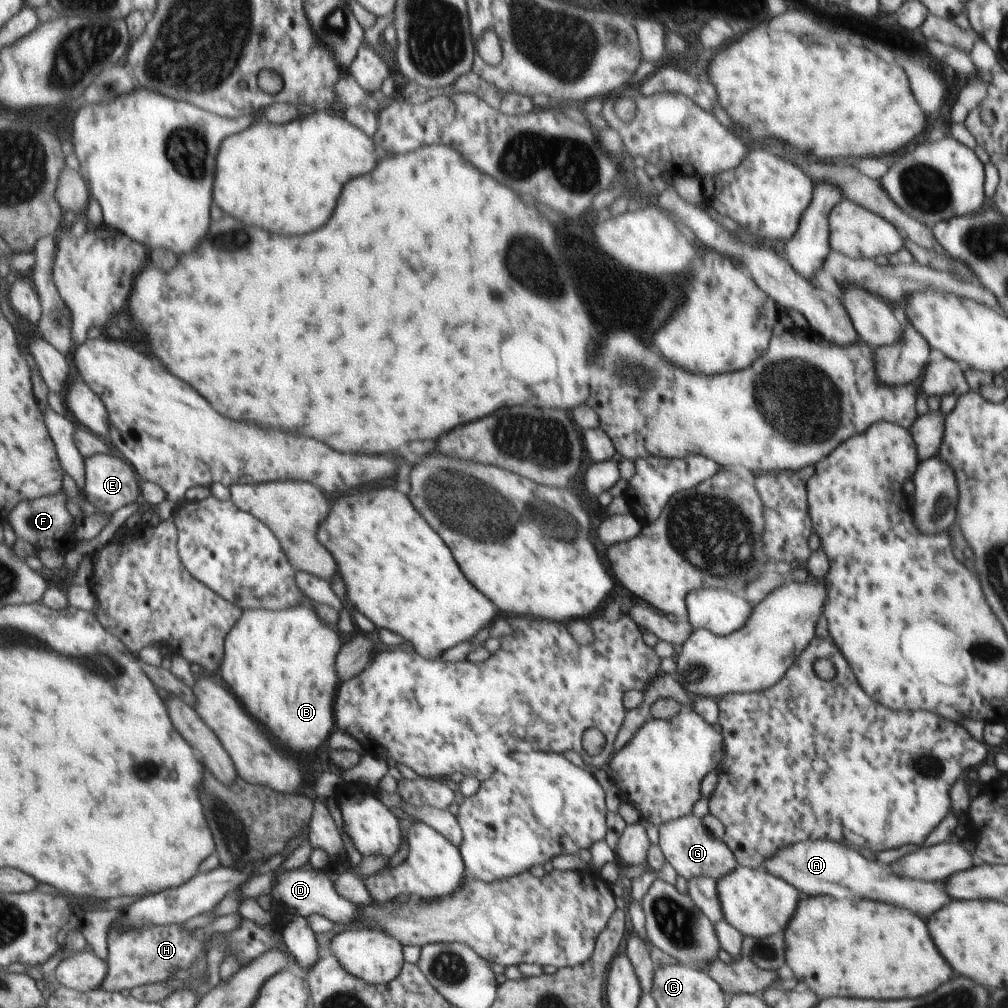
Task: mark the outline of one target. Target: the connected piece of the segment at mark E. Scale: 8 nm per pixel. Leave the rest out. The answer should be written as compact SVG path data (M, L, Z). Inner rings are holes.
M94 454L84 459L86 500L96 510L115 512L123 506L139 502L142 492L133 467L117 454Z

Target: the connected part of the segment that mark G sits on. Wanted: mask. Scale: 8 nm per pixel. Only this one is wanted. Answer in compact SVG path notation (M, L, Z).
M685 816L660 824L658 826L658 846L664 859L685 880L697 875L708 876L716 881L738 866L737 858L731 852L730 847L725 842L721 842L721 839L715 840L707 832L707 828L703 828L701 820L697 818Z

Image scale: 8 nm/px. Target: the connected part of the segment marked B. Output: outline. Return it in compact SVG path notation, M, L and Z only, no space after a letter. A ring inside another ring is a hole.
M311 604L281 612L245 609L242 618L227 635L226 654L219 673L231 686L235 696L239 696L247 712L255 716L259 722L263 722L273 732L273 736L277 736L279 742L287 744L285 748L293 750L295 754L311 754L313 750L323 746L323 742L335 728L333 704L339 686L335 660L337 654L341 652L341 646L343 646L341 636L319 620Z

